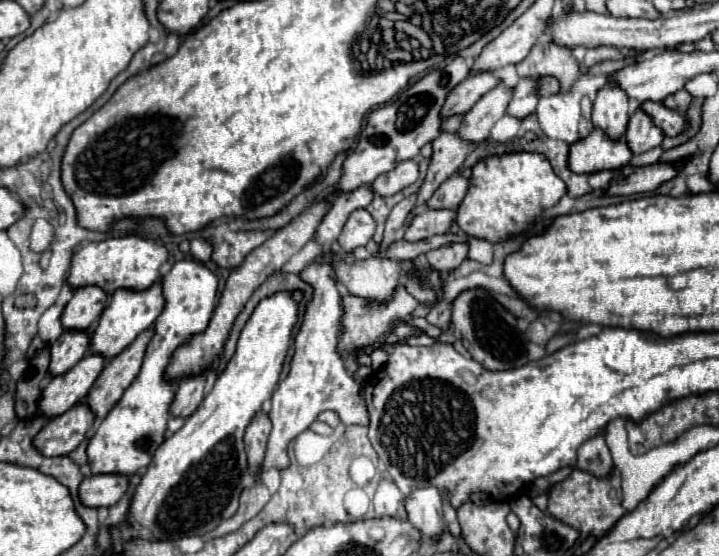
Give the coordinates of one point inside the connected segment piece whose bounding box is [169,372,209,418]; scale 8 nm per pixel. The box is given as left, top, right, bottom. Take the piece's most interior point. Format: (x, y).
(189, 394)

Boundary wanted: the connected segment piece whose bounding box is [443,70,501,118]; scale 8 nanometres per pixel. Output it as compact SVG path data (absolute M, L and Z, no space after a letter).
M487 70L471 74L467 80L463 80L461 84L457 84L451 90L451 96L447 96L447 100L443 104L443 116L449 118L453 114L469 112L475 106L475 102L481 96L485 96L487 92L491 92L499 82L501 82L501 78Z

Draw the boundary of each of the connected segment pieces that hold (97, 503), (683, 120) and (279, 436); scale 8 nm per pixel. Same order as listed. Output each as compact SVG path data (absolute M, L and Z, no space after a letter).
M97 474L83 478L79 484L79 500L87 508L113 506L127 490L127 478L119 474Z
M643 102L641 108L647 108L651 112L651 118L659 128L663 128L665 136L679 136L685 128L689 128L689 120L683 112L667 108L663 102Z
M313 262L305 266L299 276L303 276L305 282L309 282L315 288L313 300L305 310L305 318L301 324L299 334L295 336L295 356L291 360L291 372L287 374L285 380L277 384L277 390L271 398L271 412L269 418L273 422L273 430L269 434L267 442L267 452L265 460L261 464L261 472L277 468L285 470L289 468L289 454L287 448L289 444L305 432L321 412L335 410L345 426L359 424L367 426L369 424L369 414L363 404L363 394L361 388L353 382L349 376L343 358L337 354L337 338L339 338L339 320L343 314L343 308L339 306L339 290L337 284L331 278L333 270L325 262Z

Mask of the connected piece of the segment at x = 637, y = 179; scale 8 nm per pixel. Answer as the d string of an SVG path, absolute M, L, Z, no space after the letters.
M631 164L623 166L621 170L627 174L627 180L623 184L613 184L607 192L609 194L635 194L635 192L651 192L665 180L675 178L679 166L669 166L669 164L653 164L645 168L633 168Z

